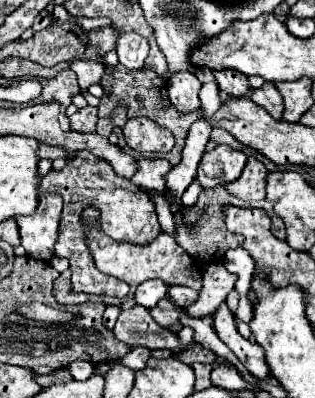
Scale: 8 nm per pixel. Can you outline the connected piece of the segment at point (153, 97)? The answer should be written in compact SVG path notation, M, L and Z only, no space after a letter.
M120 63L114 67L108 67L108 65L106 65L106 75L102 77L102 87L104 87L104 97L100 99L100 105L98 105L98 117L112 117L112 113L114 113L114 109L118 104L116 102L125 102L126 109L128 109L128 119L138 117L150 118L158 125L162 125L164 129L170 129L172 135L176 137L176 145L174 145L174 149L172 149L170 153L140 153L127 146L122 128L114 127L114 133L118 133L118 146L129 155L132 155L136 160L141 157L164 158L168 159L172 165L178 165L178 161L182 159L182 149L184 149L184 143L186 143L190 125L200 117L200 111L194 111L194 113L189 114L174 111L174 107L172 107L172 103L168 98L167 87L164 87L164 81L162 81L154 71L150 71L150 69L128 71L128 69Z

